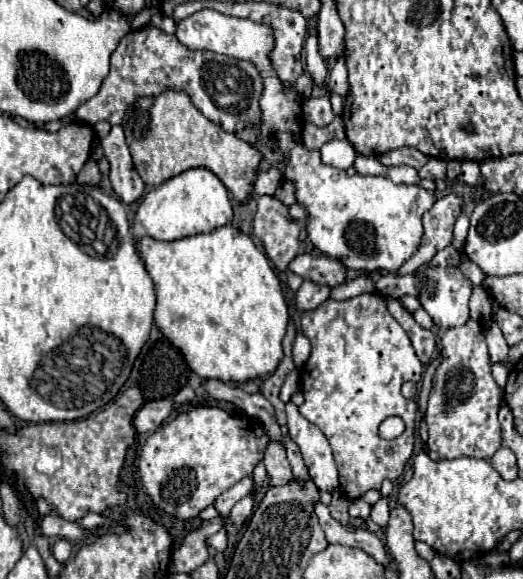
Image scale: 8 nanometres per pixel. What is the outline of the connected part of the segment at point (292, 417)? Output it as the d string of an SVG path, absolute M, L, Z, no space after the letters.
M292 402L286 404L286 416L290 436L302 452L310 478L322 492L334 492L338 488L338 470L326 436L320 432L320 428L316 428L304 416L300 416L298 406Z

